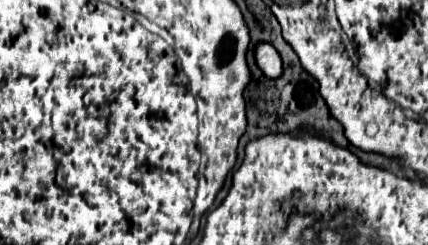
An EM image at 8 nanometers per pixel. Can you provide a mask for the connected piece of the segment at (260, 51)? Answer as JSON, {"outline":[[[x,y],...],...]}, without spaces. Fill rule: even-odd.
{"outline":[[[262,43],[256,47],[256,63],[270,79],[278,79],[282,75],[282,59],[270,43]]]}

